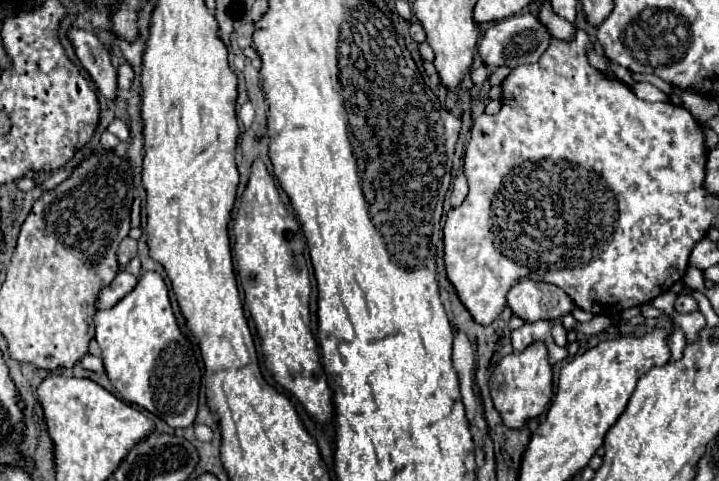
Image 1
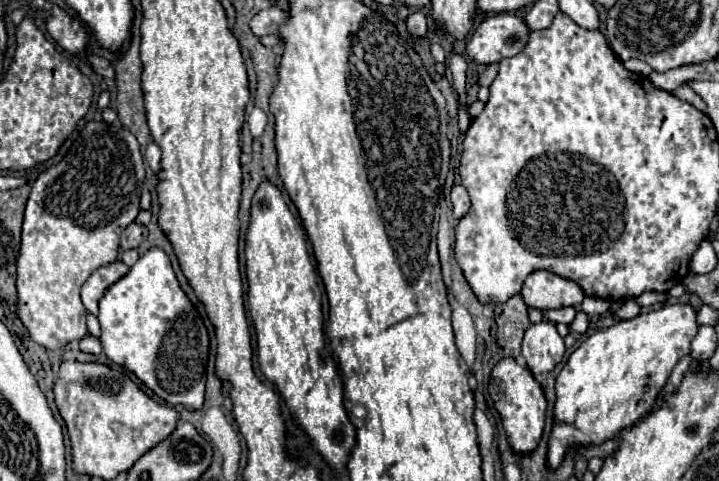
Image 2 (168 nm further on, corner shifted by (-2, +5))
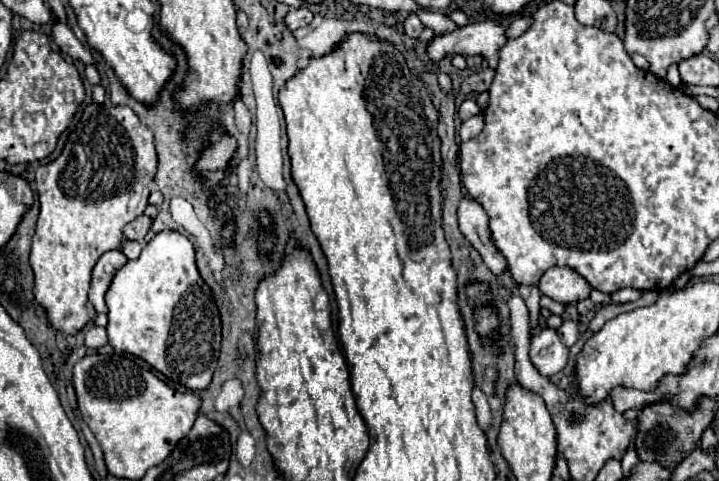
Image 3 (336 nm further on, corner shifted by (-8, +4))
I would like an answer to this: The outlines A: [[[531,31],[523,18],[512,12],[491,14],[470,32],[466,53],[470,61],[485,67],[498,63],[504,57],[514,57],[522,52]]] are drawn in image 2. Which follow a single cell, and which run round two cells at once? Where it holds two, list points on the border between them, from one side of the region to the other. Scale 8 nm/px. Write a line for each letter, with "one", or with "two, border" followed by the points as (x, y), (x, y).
A: one

